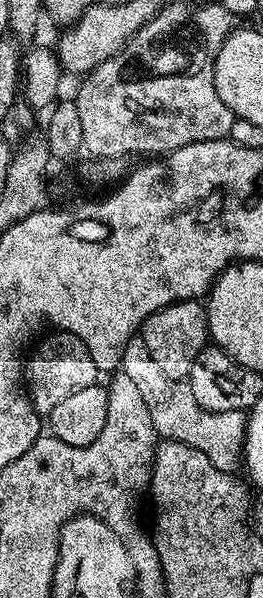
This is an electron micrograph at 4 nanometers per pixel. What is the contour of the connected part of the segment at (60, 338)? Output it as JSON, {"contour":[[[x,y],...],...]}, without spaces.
{"contour":[[[55,331],[48,341],[40,343],[30,363],[27,363],[27,393],[30,408],[47,417],[52,409],[66,397],[82,389],[98,384],[101,372],[91,358],[90,350],[83,345],[80,337],[70,331]]]}

